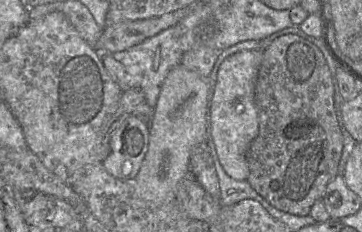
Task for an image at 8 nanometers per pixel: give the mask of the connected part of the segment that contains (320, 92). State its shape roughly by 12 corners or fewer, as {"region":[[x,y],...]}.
{"region":[[296,34],[263,52],[246,180],[306,216],[337,175],[331,74]]}

